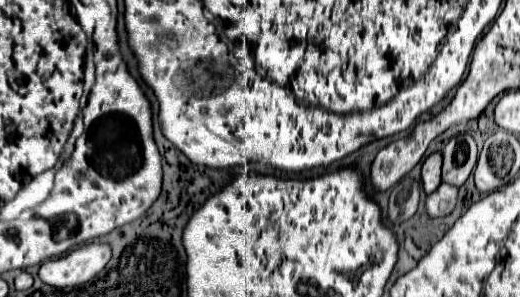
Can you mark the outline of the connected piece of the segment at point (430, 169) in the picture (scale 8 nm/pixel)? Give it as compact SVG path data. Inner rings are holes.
M435 152L427 156L427 160L421 166L421 184L425 194L435 192L435 188L441 184L441 152Z

